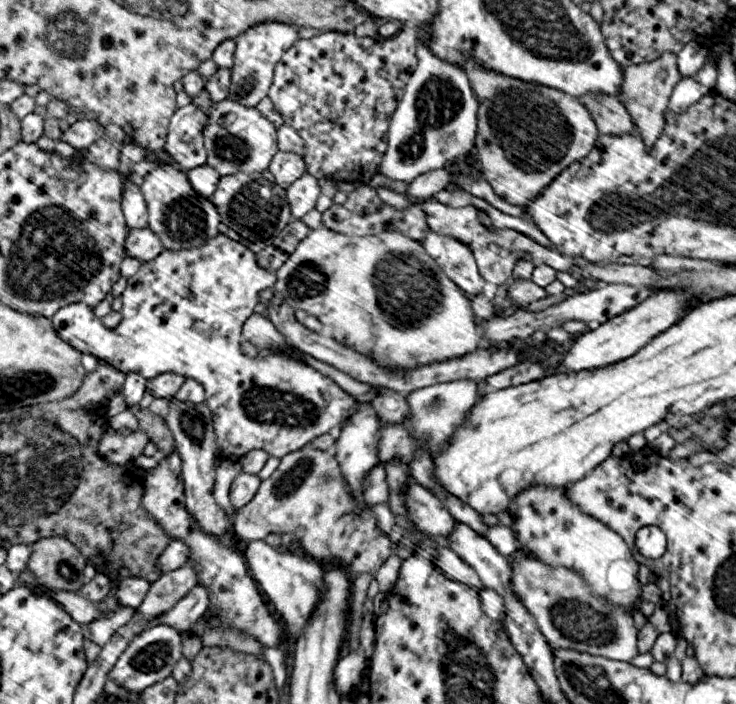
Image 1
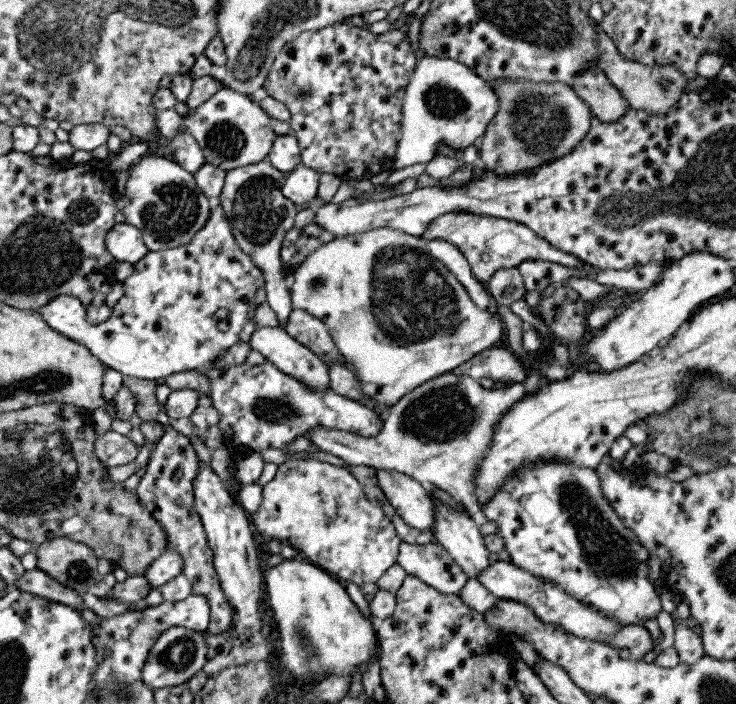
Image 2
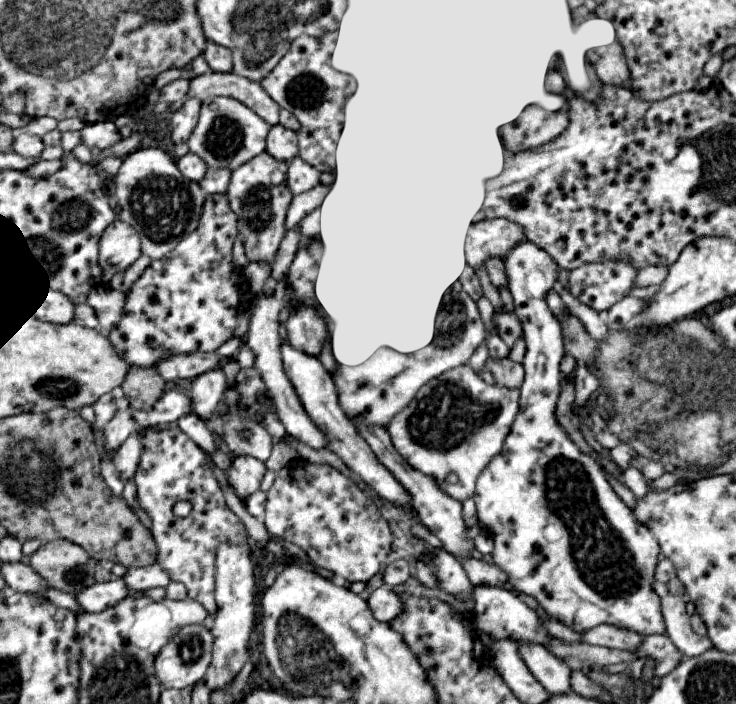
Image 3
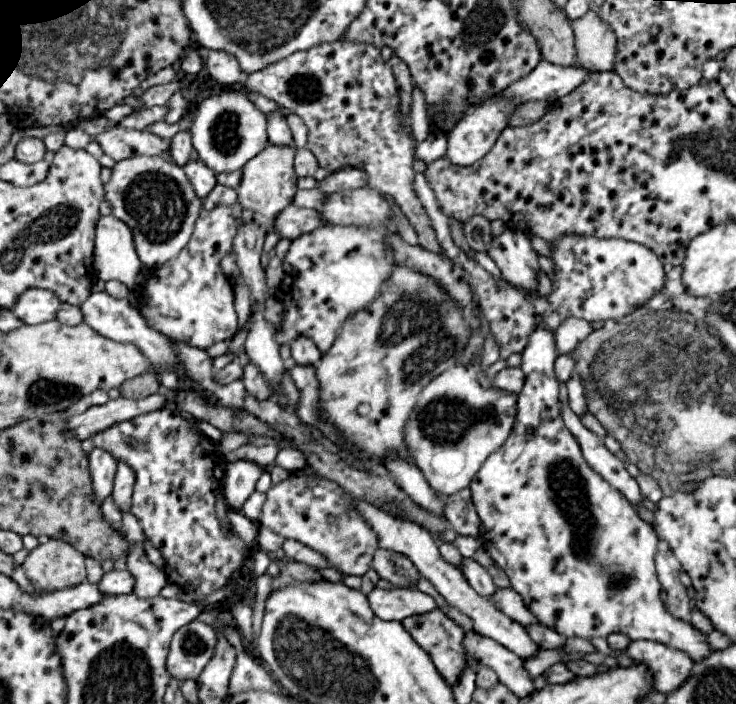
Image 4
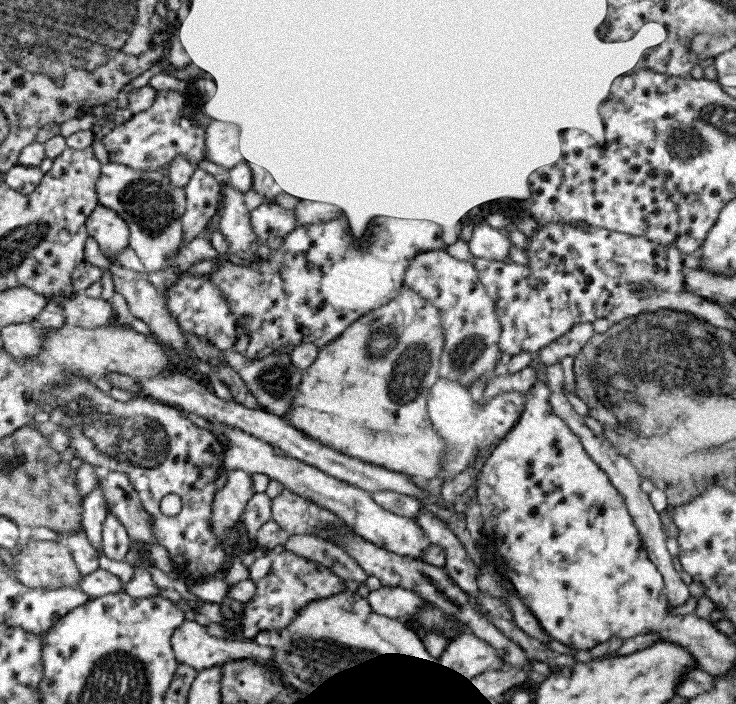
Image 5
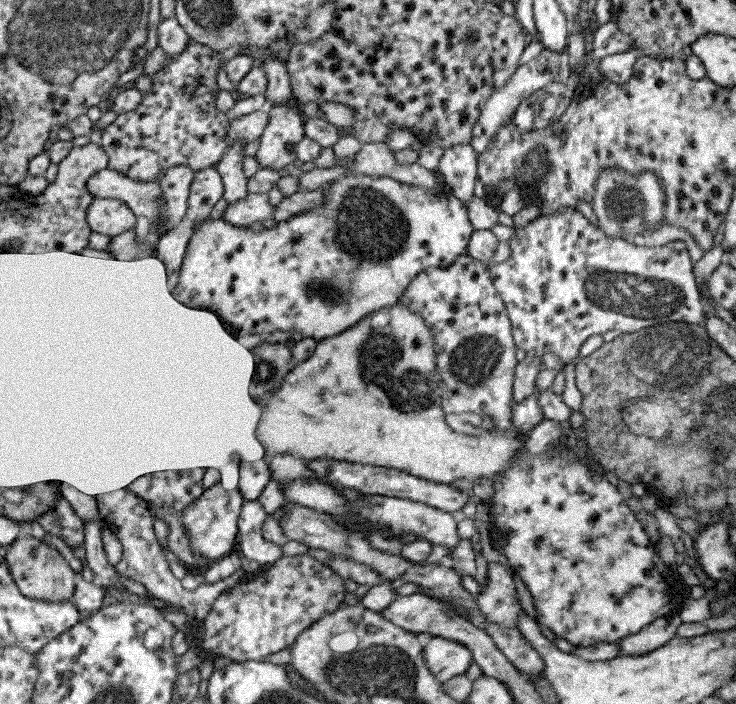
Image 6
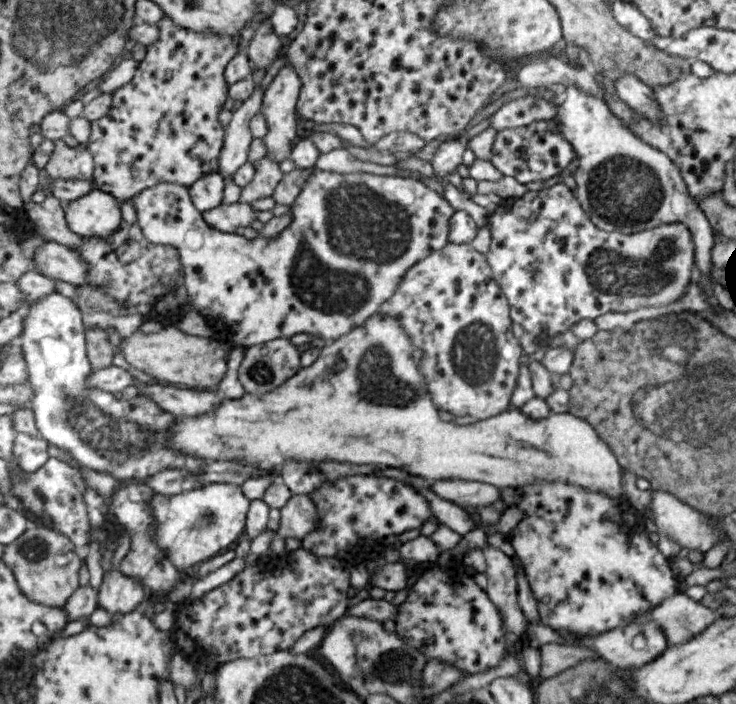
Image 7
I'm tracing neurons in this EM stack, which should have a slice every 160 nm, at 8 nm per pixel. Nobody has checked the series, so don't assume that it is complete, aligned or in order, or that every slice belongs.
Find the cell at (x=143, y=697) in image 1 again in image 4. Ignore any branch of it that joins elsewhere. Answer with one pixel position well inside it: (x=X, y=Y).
(x=180, y=701)

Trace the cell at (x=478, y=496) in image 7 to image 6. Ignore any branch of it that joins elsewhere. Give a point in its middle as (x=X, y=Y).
(x=368, y=481)

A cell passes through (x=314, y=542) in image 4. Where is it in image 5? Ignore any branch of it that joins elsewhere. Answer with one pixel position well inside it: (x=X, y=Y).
(x=299, y=517)

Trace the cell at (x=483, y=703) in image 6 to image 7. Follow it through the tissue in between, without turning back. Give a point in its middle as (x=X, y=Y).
(x=513, y=699)

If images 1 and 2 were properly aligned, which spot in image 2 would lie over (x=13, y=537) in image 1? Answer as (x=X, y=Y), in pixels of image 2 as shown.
(x=21, y=534)

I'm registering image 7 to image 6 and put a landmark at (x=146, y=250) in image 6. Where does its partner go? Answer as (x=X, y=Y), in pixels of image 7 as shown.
(x=141, y=261)

